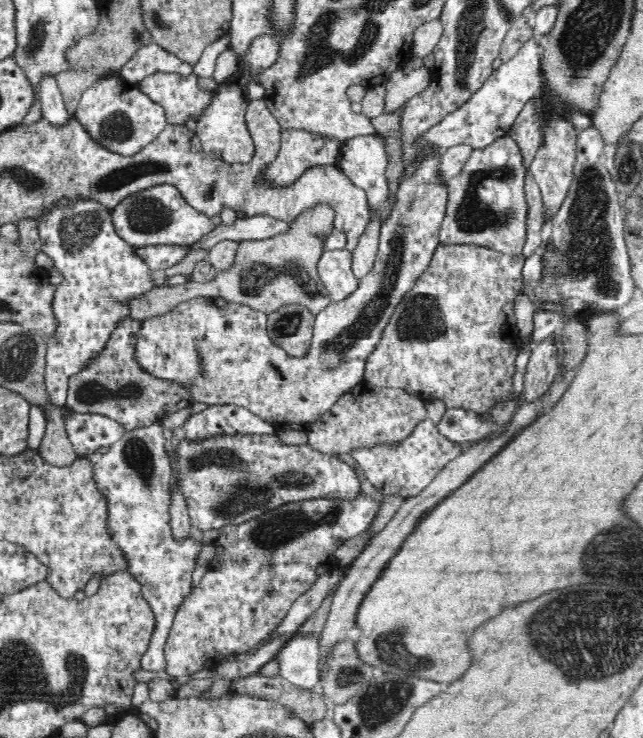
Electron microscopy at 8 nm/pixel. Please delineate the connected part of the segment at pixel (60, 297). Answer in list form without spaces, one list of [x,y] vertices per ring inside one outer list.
[[[93,200],[64,202],[63,205],[56,206],[55,209],[48,209],[47,212],[43,214],[43,217],[40,217],[40,220],[37,221],[37,224],[38,233],[42,240],[41,251],[44,252],[46,256],[50,256],[50,258],[54,260],[54,264],[56,264],[54,268],[56,268],[58,272],[64,274],[64,282],[58,284],[58,286],[54,286],[52,314],[56,317],[56,327],[53,328],[52,334],[48,334],[48,336],[45,337],[46,362],[44,366],[44,392],[48,393],[48,402],[49,404],[62,408],[67,401],[68,380],[86,367],[95,356],[98,356],[98,353],[104,348],[106,341],[111,337],[112,332],[115,332],[116,328],[118,328],[119,322],[123,321],[126,317],[130,317],[132,302],[139,301],[144,294],[148,294],[146,290],[152,288],[152,273],[154,272],[150,272],[148,264],[140,259],[140,257],[136,257],[134,247],[128,242],[125,242],[116,233],[113,227],[112,210],[106,209]]]

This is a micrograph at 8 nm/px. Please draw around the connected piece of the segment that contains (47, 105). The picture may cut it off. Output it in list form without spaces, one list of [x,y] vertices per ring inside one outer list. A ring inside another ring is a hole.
[[[42,74],[37,88],[40,93],[40,110],[43,111],[43,117],[55,126],[64,126],[64,122],[68,122],[70,114],[66,110],[55,77],[51,74]]]

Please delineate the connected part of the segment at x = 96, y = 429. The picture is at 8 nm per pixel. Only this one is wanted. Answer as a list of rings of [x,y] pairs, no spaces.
[[[69,409],[63,418],[72,449],[80,457],[98,452],[98,448],[112,446],[126,431],[119,422],[101,414],[80,414]]]

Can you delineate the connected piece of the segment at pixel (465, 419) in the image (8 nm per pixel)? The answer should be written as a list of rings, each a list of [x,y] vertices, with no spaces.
[[[521,347],[516,358],[516,374],[514,374],[514,384],[512,384],[514,392],[512,392],[510,400],[496,400],[496,404],[492,408],[488,408],[486,414],[478,414],[473,410],[464,410],[463,408],[446,408],[444,416],[437,424],[438,432],[458,445],[465,442],[476,444],[476,442],[482,442],[486,438],[498,438],[498,435],[505,433],[507,426],[511,423],[511,418],[522,402],[520,394],[523,392],[523,372],[526,370],[530,357],[531,350]]]

